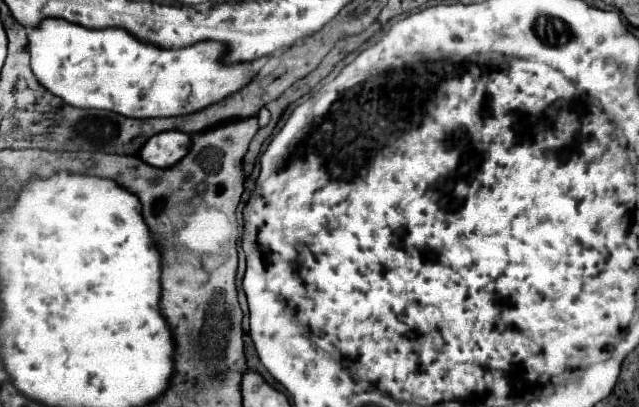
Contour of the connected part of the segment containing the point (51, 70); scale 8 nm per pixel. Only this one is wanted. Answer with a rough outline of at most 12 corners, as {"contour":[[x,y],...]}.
{"contour":[[47,17],[33,73],[69,105],[195,113],[243,89],[223,45],[155,49]]}

